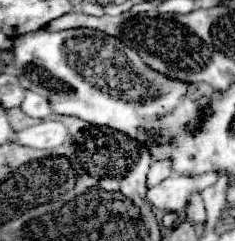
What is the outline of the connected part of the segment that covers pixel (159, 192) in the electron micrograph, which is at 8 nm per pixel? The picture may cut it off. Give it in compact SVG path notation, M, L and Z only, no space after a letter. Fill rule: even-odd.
M170 176L158 186L148 190L148 200L160 212L182 212L188 206L190 196L200 194L208 186L208 178L184 178Z

